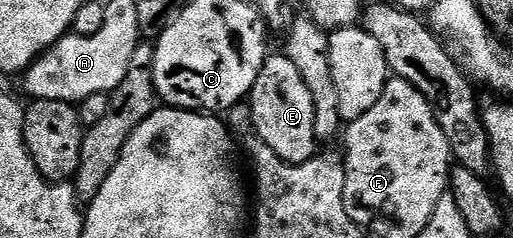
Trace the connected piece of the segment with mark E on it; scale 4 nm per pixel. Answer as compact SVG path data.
M284 55L273 56L266 56L259 79L255 79L255 87L247 98L253 119L252 132L263 139L279 159L292 165L307 163L319 149L315 135L315 99L311 99L311 90L303 83L303 75L299 75L295 63Z

